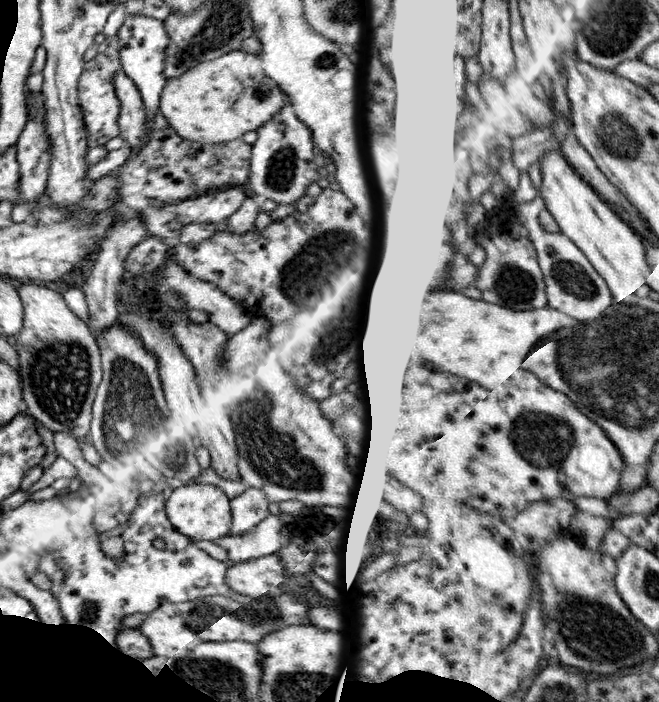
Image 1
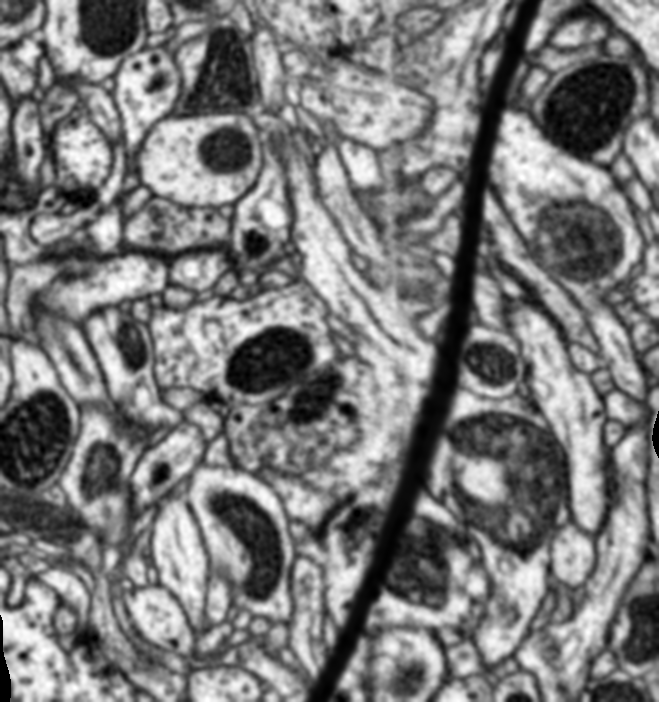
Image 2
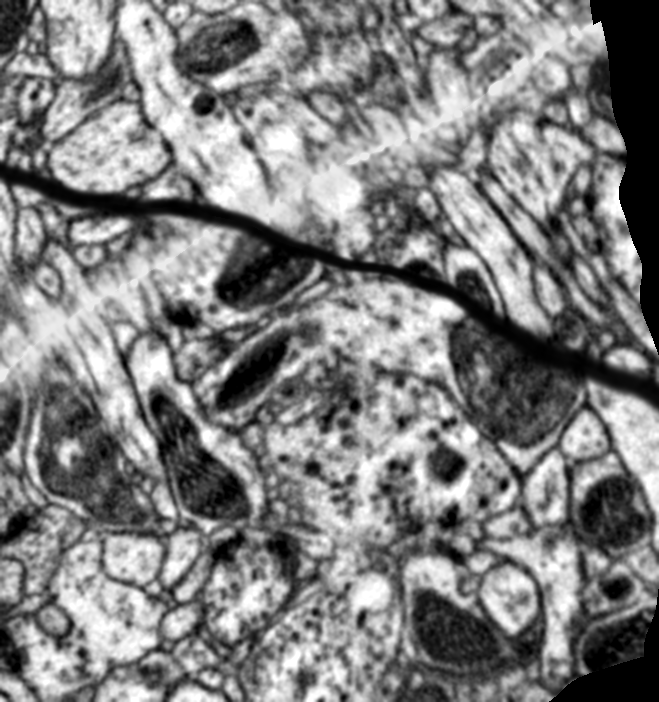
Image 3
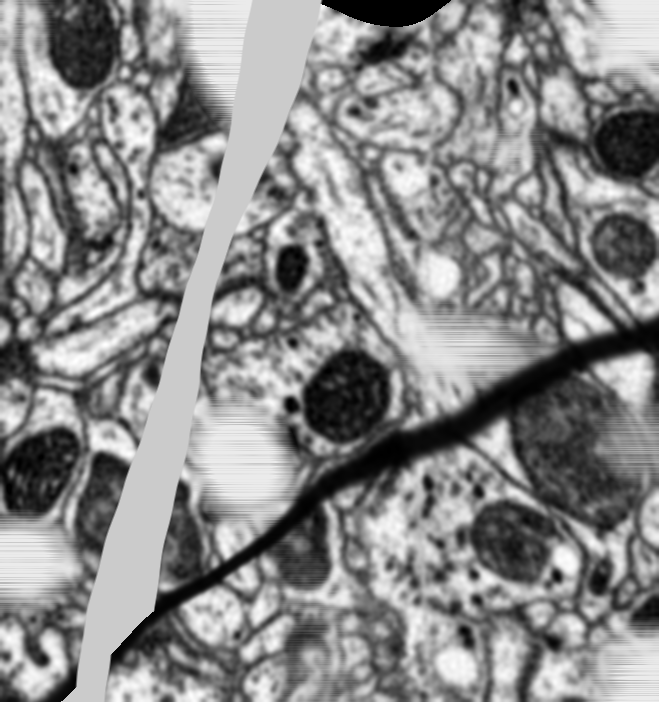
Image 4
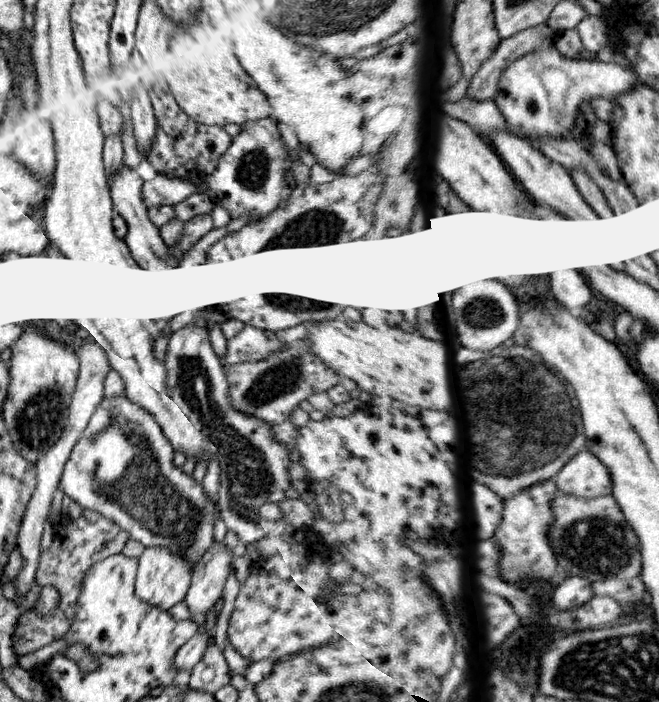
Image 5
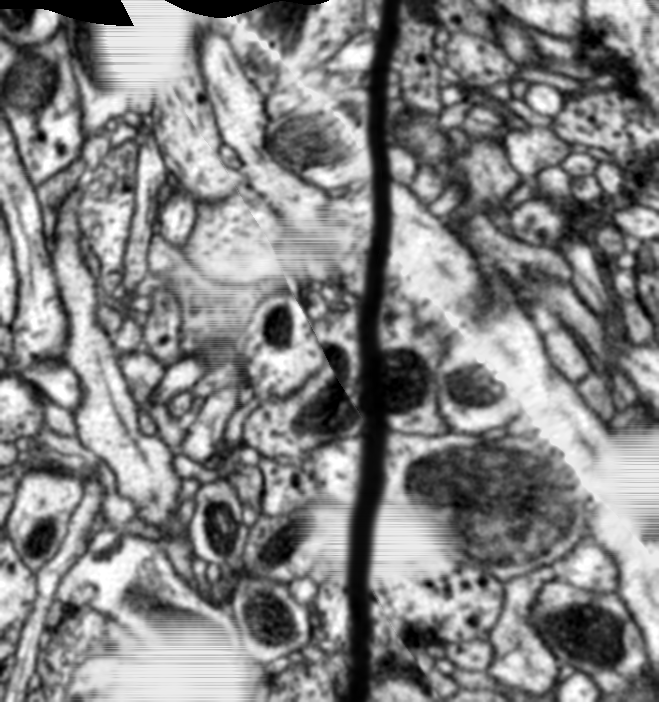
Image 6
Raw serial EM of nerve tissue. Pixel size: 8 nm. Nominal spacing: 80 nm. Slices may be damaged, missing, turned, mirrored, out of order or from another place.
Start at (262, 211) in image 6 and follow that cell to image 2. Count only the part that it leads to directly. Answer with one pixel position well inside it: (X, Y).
(194, 161)

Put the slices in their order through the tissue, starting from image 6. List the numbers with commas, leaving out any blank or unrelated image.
6, 5, 3, 1, 4, 2

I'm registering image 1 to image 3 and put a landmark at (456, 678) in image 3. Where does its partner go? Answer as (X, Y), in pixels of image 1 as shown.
(587, 668)

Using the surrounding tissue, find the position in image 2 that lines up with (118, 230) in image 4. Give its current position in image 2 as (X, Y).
(105, 186)

